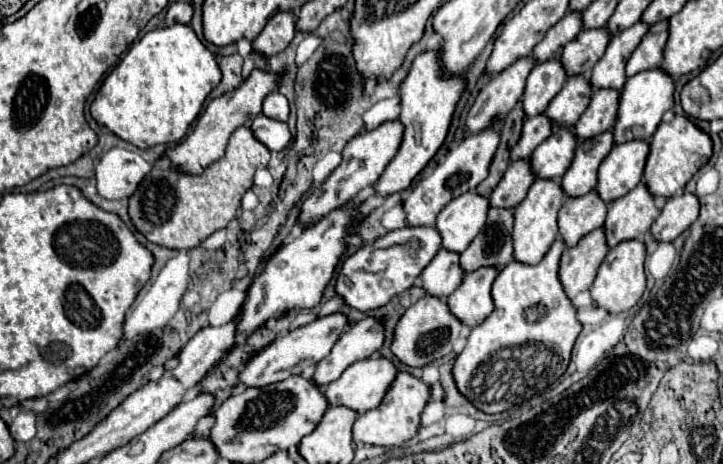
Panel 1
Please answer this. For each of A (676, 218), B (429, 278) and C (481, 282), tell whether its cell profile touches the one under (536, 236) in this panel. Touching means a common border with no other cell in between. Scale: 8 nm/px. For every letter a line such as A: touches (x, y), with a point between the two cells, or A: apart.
A: apart
B: apart
C: apart

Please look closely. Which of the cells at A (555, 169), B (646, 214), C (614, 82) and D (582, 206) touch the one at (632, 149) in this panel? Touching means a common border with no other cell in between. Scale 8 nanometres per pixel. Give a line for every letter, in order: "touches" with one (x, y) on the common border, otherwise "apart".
A: apart
B: touches (626, 193)
C: apart
D: touches (600, 198)

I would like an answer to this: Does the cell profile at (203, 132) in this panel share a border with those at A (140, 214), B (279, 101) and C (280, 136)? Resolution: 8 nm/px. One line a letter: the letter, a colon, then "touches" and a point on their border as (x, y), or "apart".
A: touches (212, 161)
B: touches (265, 97)
C: touches (253, 118)

